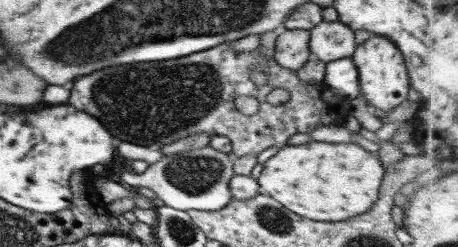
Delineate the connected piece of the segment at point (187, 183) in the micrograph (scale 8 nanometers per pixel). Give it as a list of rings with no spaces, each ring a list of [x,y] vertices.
[[[204,148],[180,151],[162,156],[154,164],[150,164],[142,173],[124,171],[121,181],[131,186],[146,187],[156,194],[162,205],[172,209],[189,212],[218,211],[230,200],[229,179],[233,176],[232,162],[225,153]]]

